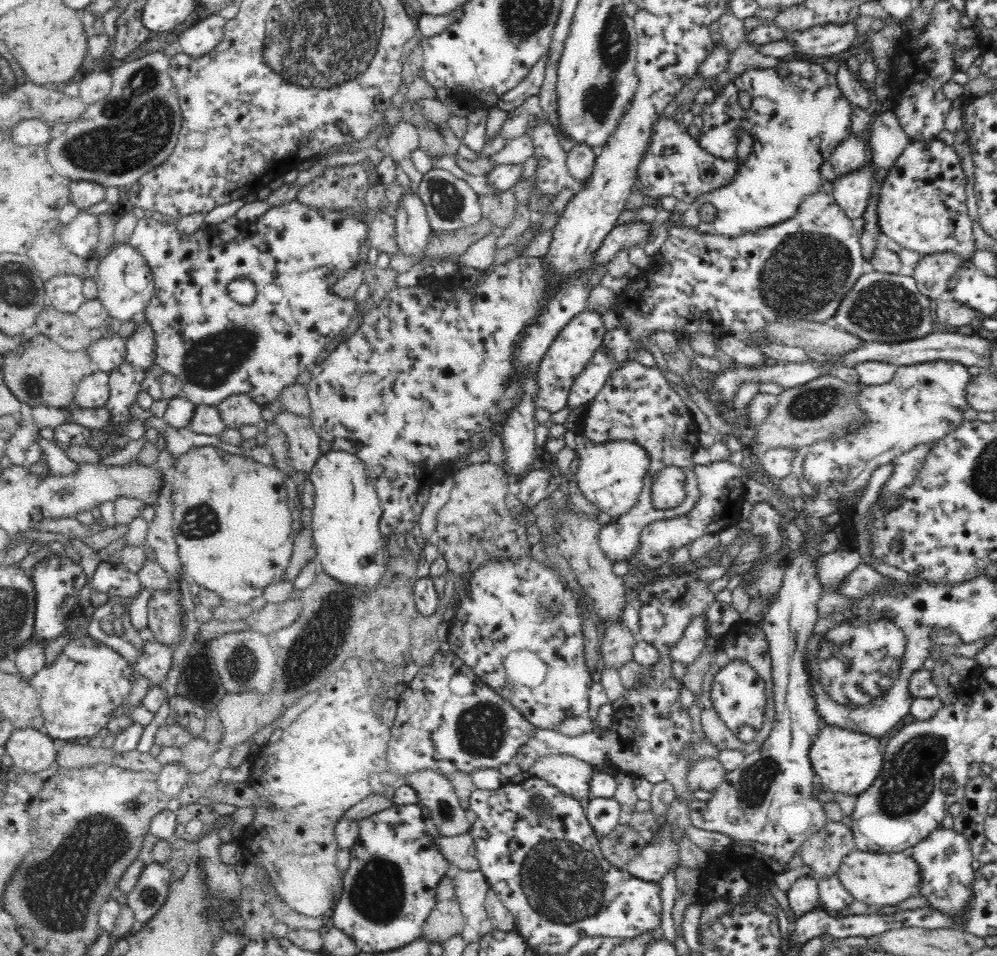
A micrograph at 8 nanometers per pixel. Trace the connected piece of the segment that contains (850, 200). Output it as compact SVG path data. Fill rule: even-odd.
M871 162L864 163L859 169L843 176L837 176L833 181L833 192L836 202L842 212L850 219L862 218L878 184L880 169Z

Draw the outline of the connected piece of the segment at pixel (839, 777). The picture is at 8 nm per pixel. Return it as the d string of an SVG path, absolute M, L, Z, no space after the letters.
M832 725L819 728L809 748L811 765L822 779L822 787L836 793L859 795L868 790L883 767L884 757L880 754L878 738L866 734L842 730Z

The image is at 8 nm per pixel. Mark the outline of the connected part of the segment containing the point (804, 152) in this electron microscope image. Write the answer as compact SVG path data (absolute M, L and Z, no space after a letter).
M787 58L776 68L748 70L719 89L711 104L704 105L702 127L698 136L700 146L716 158L738 162L734 128L744 128L754 134L754 150L750 158L738 162L738 170L727 185L697 196L692 203L682 205L682 214L676 224L680 228L693 228L698 234L719 234L736 238L748 232L774 226L794 216L800 200L816 192L824 183L820 180L820 165L829 160L834 147L850 134L852 104L837 85L837 77L829 74L816 59Z

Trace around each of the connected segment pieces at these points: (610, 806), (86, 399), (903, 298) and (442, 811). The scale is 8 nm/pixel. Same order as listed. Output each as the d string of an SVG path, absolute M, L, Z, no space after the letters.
M592 797L589 801L584 811L594 835L598 840L608 837L622 822L620 805L614 799Z
M94 370L92 375L84 377L79 382L71 409L96 411L105 408L110 394L109 374Z
M870 270L848 289L831 316L835 328L860 341L903 344L935 334L940 328L932 315L930 297L920 292L914 277L901 273L885 273Z
M418 770L403 778L402 784L409 786L418 797L418 804L428 813L438 829L438 835L452 837L469 833L472 817L457 796L448 775L437 770Z

